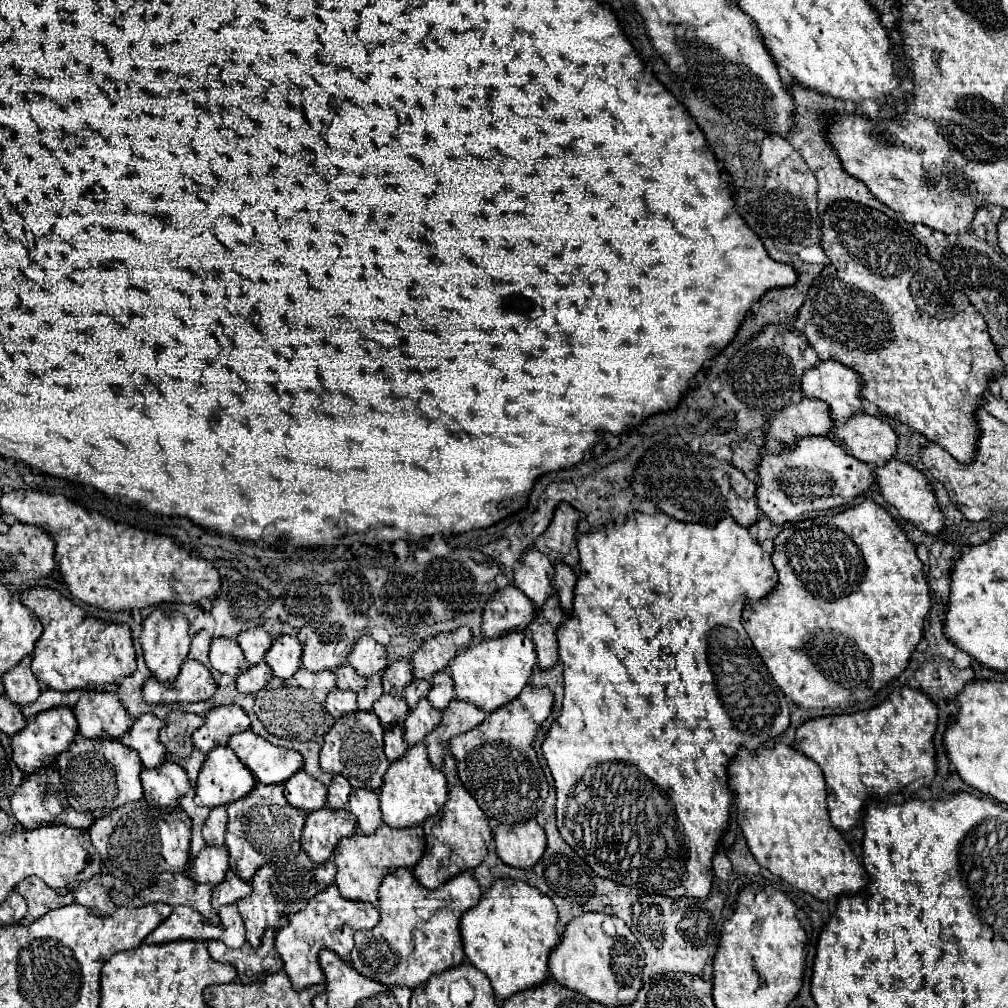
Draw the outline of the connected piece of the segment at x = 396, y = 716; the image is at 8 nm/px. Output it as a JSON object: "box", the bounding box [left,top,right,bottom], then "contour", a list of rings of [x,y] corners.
{"box":[373,694,409,728],"contour":[[[383,694],[381,700],[377,700],[373,712],[379,716],[381,726],[387,728],[387,726],[393,726],[393,724],[401,724],[409,714],[409,706],[401,696]]]}

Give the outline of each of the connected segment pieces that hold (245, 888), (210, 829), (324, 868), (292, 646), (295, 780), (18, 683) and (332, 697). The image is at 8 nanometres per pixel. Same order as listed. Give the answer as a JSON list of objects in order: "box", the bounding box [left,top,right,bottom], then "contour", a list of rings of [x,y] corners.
[{"box":[211,870,251,910],"contour":[[[229,870],[227,876],[225,876],[225,880],[213,888],[211,906],[215,910],[219,910],[225,904],[235,904],[237,900],[245,898],[249,892],[251,892],[251,884],[245,882],[245,880],[241,880],[235,872]]]},{"box":[203,808,227,846],"contour":[[[213,808],[203,828],[205,842],[209,846],[225,846],[225,826],[227,826],[227,808]]]},{"box":[315,860,337,890],"contour":[[[327,860],[325,864],[319,864],[315,868],[315,880],[317,880],[319,890],[323,890],[323,888],[327,888],[327,886],[333,884],[335,872],[337,872],[337,868],[335,868],[335,862],[333,860]]]},{"box":[265,636,303,680],"contour":[[[281,636],[273,642],[269,652],[265,654],[265,664],[271,666],[277,678],[287,680],[297,672],[297,668],[301,668],[301,654],[303,648],[297,638]]]},{"box":[283,770,327,812],"contour":[[[303,770],[297,772],[297,776],[291,776],[283,786],[287,802],[299,810],[313,812],[327,804],[327,788]]]},{"box":[3,656,41,706],"contour":[[[27,656],[13,670],[9,670],[3,676],[3,684],[5,684],[5,694],[13,704],[27,706],[35,702],[37,696],[41,694],[41,686],[31,672],[31,656]]]},{"box":[327,688,357,718],"contour":[[[335,688],[335,692],[331,692],[327,696],[327,710],[331,716],[341,718],[345,714],[353,714],[357,712],[357,696],[355,692],[341,692],[339,688]]]}]

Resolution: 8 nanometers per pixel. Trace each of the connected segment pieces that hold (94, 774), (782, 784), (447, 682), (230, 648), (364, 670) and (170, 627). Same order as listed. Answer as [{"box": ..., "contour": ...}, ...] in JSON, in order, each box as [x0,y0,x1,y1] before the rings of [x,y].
[{"box":[57,736,143,818],"contour":[[[75,736],[69,750],[57,756],[61,784],[65,786],[69,806],[77,812],[89,812],[93,818],[103,818],[115,808],[135,802],[143,796],[139,774],[143,770],[141,758],[119,740],[89,740]]]},{"box":[729,744,869,902],"contour":[[[785,744],[761,748],[759,752],[739,750],[737,758],[729,764],[729,786],[737,796],[737,818],[743,836],[749,844],[749,850],[755,860],[771,874],[783,878],[791,886],[811,894],[815,900],[821,902],[827,902],[829,898],[837,896],[855,896],[867,886],[869,876],[865,868],[861,872],[861,862],[855,856],[853,848],[843,838],[843,834],[833,828],[829,820],[825,780],[821,768],[815,762]]]},{"box":[427,670,455,712],"contour":[[[445,670],[445,672],[439,672],[431,682],[433,682],[433,686],[431,686],[431,692],[429,692],[427,700],[433,704],[433,708],[443,712],[449,706],[449,702],[455,698],[455,694],[453,694],[453,678]]]},{"box":[209,638,249,676],"contour":[[[215,638],[211,642],[209,660],[217,672],[229,674],[229,676],[239,676],[249,668],[249,664],[247,664],[247,660],[235,640]]]},{"box":[349,636,387,678],"contour":[[[361,636],[349,654],[349,664],[359,676],[369,678],[373,674],[383,674],[387,668],[385,648],[379,646],[371,636]]]},{"box":[141,610,189,682],"contour":[[[155,610],[145,622],[143,622],[143,630],[141,630],[141,648],[145,654],[145,664],[151,670],[153,678],[161,680],[161,682],[175,682],[177,674],[181,670],[183,660],[187,658],[189,652],[189,622],[185,616],[181,616],[179,612],[167,612],[167,610]]]}]

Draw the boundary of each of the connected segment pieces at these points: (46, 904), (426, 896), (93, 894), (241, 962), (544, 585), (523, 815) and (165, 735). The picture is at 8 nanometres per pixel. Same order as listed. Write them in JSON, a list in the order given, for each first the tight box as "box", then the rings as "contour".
[{"box":[15,876,73,926],"contour":[[[31,876],[29,880],[23,880],[21,884],[17,884],[15,892],[19,892],[27,900],[27,906],[29,906],[27,916],[21,920],[23,926],[29,926],[33,920],[41,918],[49,910],[73,904],[73,896],[71,894],[69,896],[59,896],[55,890],[45,886],[41,882],[41,878],[35,878],[35,876]]]},{"box":[351,870,483,990],"contour":[[[395,870],[385,876],[379,888],[379,924],[355,936],[355,948],[351,950],[353,968],[375,982],[415,990],[429,976],[459,966],[465,960],[459,922],[481,896],[483,892],[477,880],[469,872],[461,872],[437,890],[427,890],[415,880],[411,870]]]},{"box":[73,874,117,914],"contour":[[[101,874],[93,876],[87,882],[75,884],[73,892],[75,892],[75,902],[77,904],[81,904],[85,908],[91,908],[99,914],[111,914],[117,908],[113,904],[111,896],[109,896],[109,886],[105,886],[105,880],[103,880]]]},{"box":[207,930,283,984],"contour":[[[267,930],[263,936],[263,946],[253,948],[251,944],[243,944],[243,948],[231,950],[225,944],[211,940],[207,942],[209,954],[217,962],[229,962],[237,968],[237,976],[241,984],[253,982],[257,976],[275,974],[283,968],[283,962],[275,950],[275,930]]]},{"box":[515,548,555,608],"contour":[[[529,548],[523,556],[521,566],[515,570],[515,586],[537,606],[541,608],[545,604],[545,600],[553,594],[553,580],[555,574],[555,566],[553,562],[537,552],[535,548]]]},{"box":[449,688,553,824],"contour":[[[527,688],[513,704],[505,704],[501,712],[491,712],[473,732],[451,740],[449,750],[457,760],[459,778],[487,818],[495,818],[501,824],[525,822],[535,818],[547,800],[553,784],[549,768],[523,768],[523,764],[543,762],[533,750],[533,742],[541,724],[551,716],[551,710],[553,694],[549,688]]]},{"box":[159,712,203,760],"contour":[[[179,712],[179,716],[173,716],[159,732],[159,740],[167,748],[169,754],[185,760],[191,756],[193,750],[193,732],[203,724],[203,718],[189,712]]]}]

